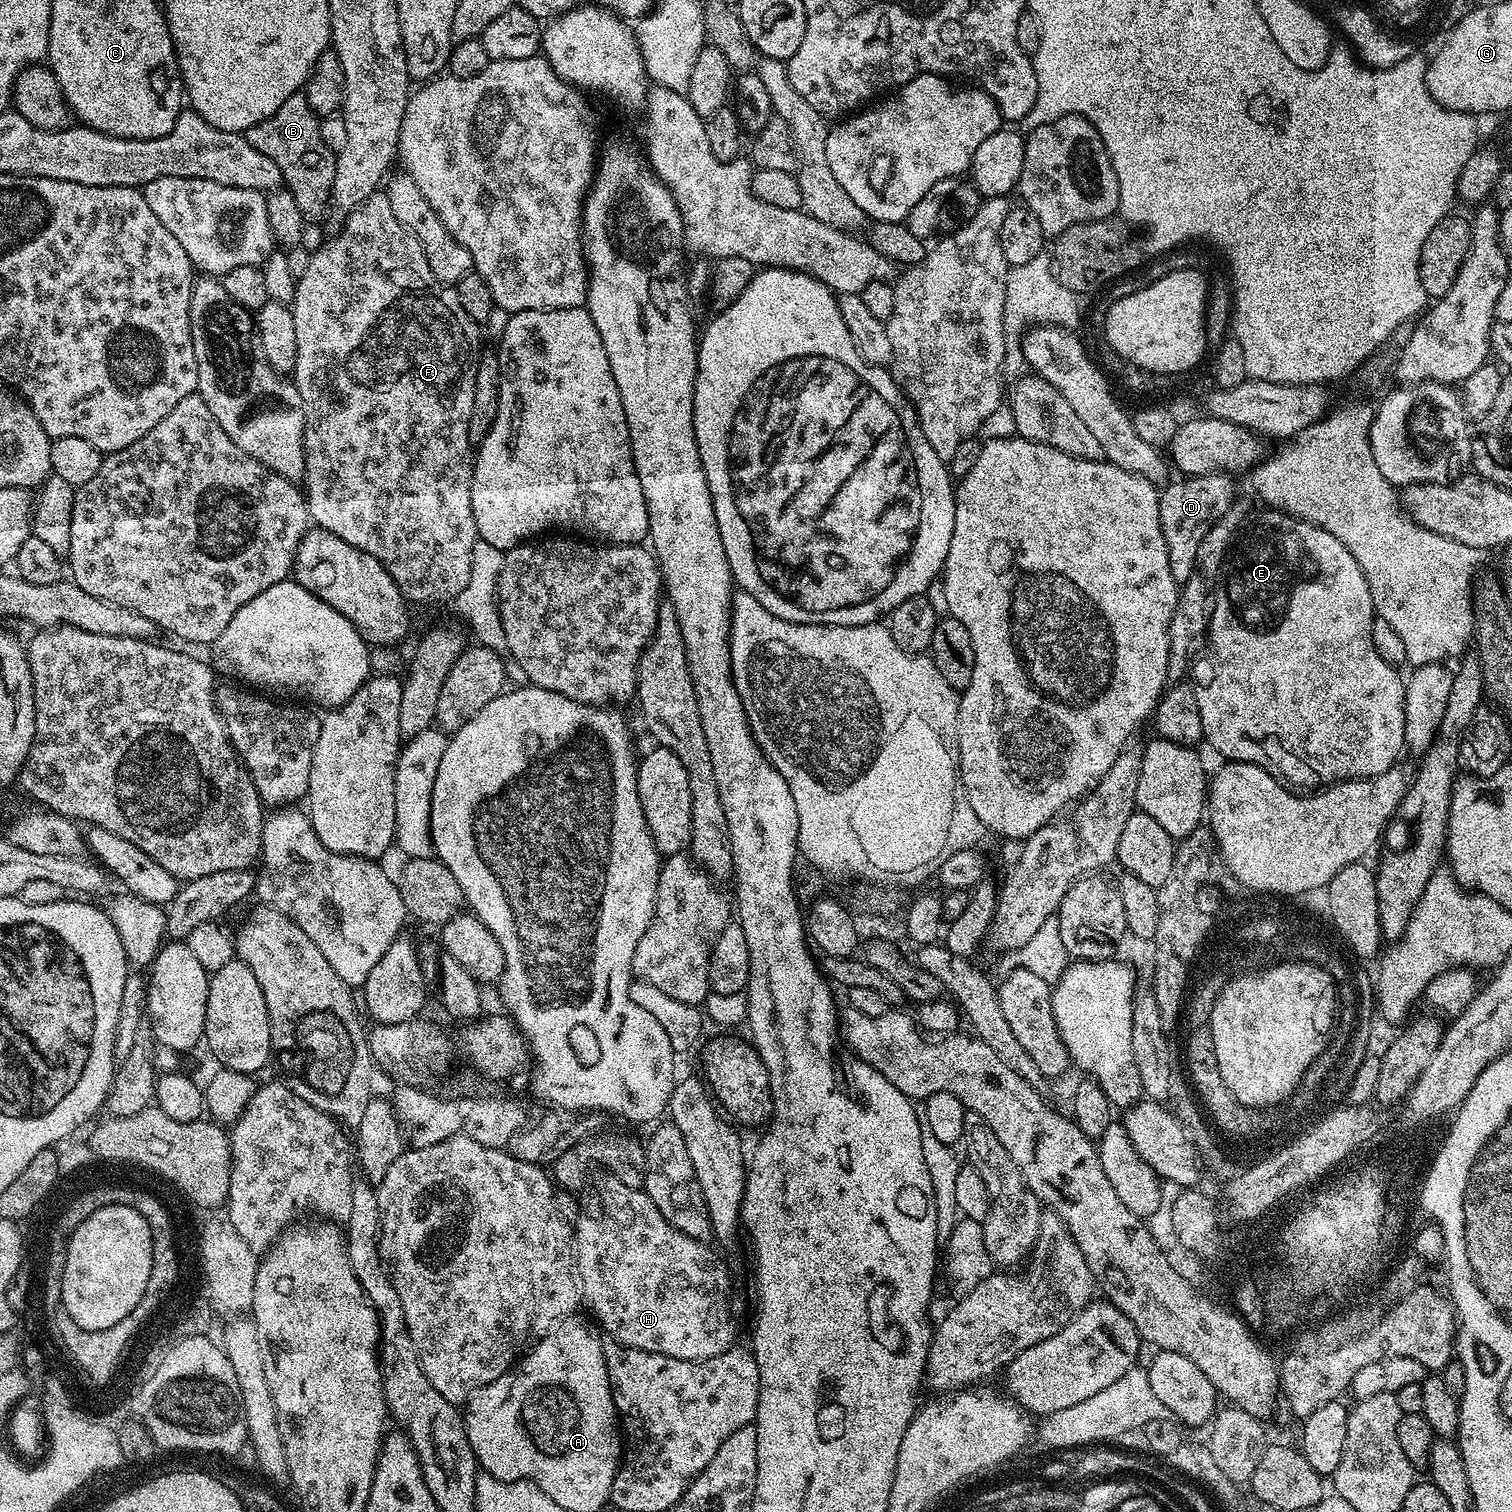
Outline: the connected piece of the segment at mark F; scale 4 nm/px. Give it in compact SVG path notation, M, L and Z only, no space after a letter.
M377 190L370 194L370 198L366 198L366 202L351 212L331 239L329 244L312 252L306 274L302 274L302 278L296 282L296 293L290 305L296 327L294 342L298 342L296 361L290 376L298 394L302 394L306 413L302 491L308 501L308 514L315 527L378 558L378 562L382 562L385 570L400 585L400 593L404 595L405 601L417 600L420 604L440 604L443 600L452 602L469 581L471 555L478 539L472 509L474 448L468 443L468 423L470 410L474 410L474 378L476 363L482 351L482 332L478 324L462 310L455 287L434 278L434 270L430 270L430 262L426 262L426 254L418 238L414 238L414 234L410 234L406 226L398 222L398 218L394 218L387 191Z

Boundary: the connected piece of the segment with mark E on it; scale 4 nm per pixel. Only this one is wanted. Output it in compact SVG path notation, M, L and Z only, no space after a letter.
M1279 510L1265 511L1265 516L1260 516L1252 524L1252 532L1256 536L1260 536L1257 540L1244 540L1240 545L1237 543L1230 552L1230 564L1234 567L1227 569L1226 575L1223 577L1222 585L1224 589L1215 593L1214 599L1210 605L1210 615L1208 618L1208 631L1206 633L1206 641L1208 645L1204 648L1204 653L1200 657L1195 657L1194 663L1190 668L1190 683L1194 690L1194 698L1198 698L1198 714L1202 714L1202 730L1204 731L1203 739L1208 740L1208 744L1217 752L1218 755L1224 756L1225 761L1239 762L1241 764L1253 764L1259 768L1265 768L1271 776L1279 778L1281 781L1287 782L1289 785L1295 786L1300 790L1320 790L1325 786L1341 783L1345 780L1371 780L1372 777L1388 772L1391 768L1397 767L1400 751L1405 751L1404 743L1404 685L1405 681L1400 680L1400 676L1393 665L1385 662L1378 654L1378 650L1374 650L1374 638L1372 637L1372 622L1374 619L1374 609L1372 607L1372 599L1370 598L1370 586L1366 586L1366 576L1362 574L1362 570L1358 566L1358 562L1354 562L1354 556L1350 554L1350 550L1346 550L1346 546L1342 546L1342 542L1338 542L1338 538L1334 538L1334 534L1326 534L1326 530L1322 530L1318 526L1314 526L1305 520L1297 520L1295 516L1289 516L1287 512Z

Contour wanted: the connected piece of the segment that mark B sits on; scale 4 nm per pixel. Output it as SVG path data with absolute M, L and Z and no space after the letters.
M303 91L294 93L270 118L262 118L246 133L250 146L258 150L258 154L266 154L278 166L287 191L296 193L297 197L316 196L316 208L320 214L327 213L328 199L334 186L334 170L336 169L336 153L327 148L320 129L321 117L317 116Z

